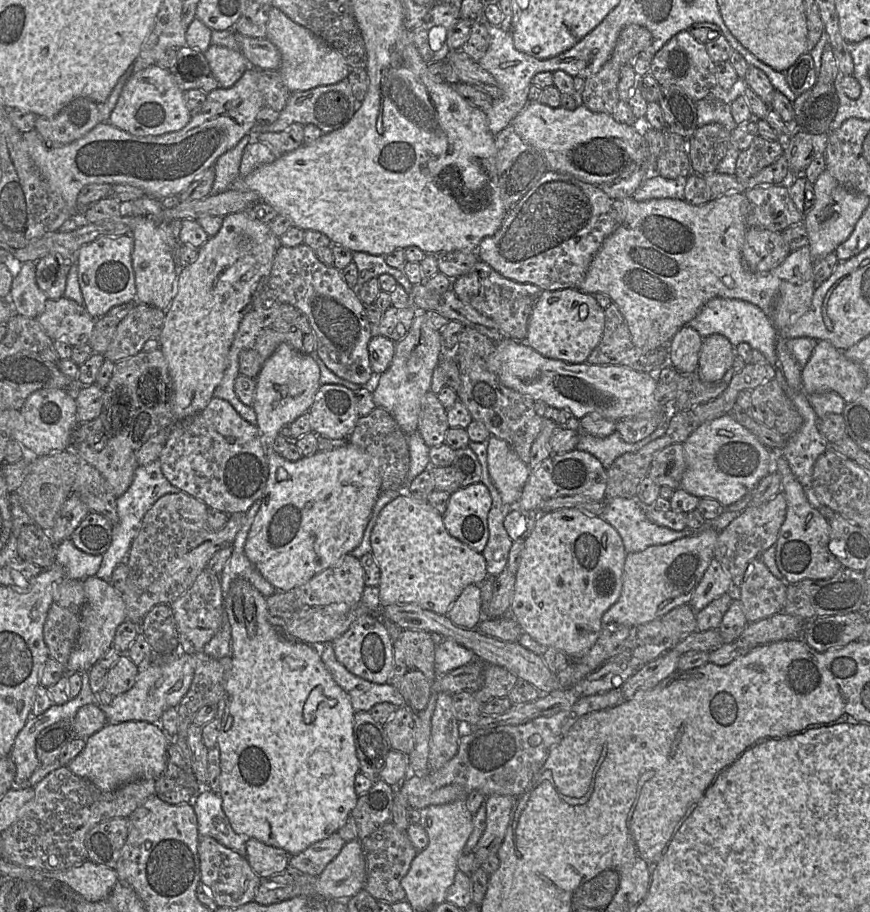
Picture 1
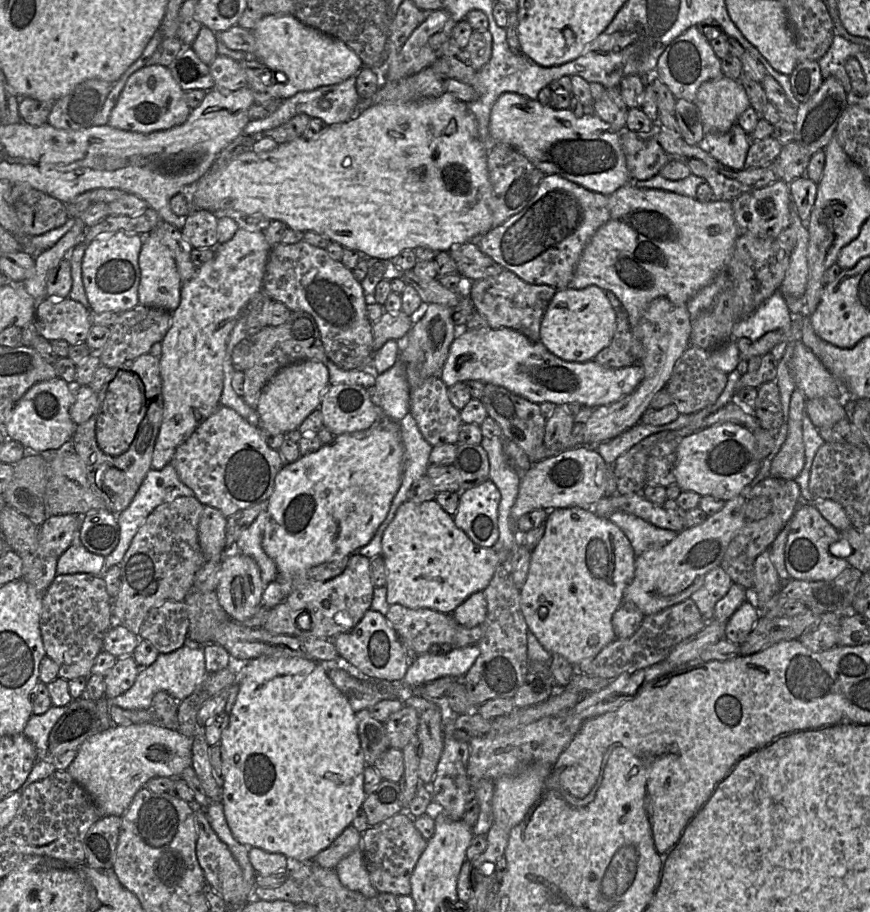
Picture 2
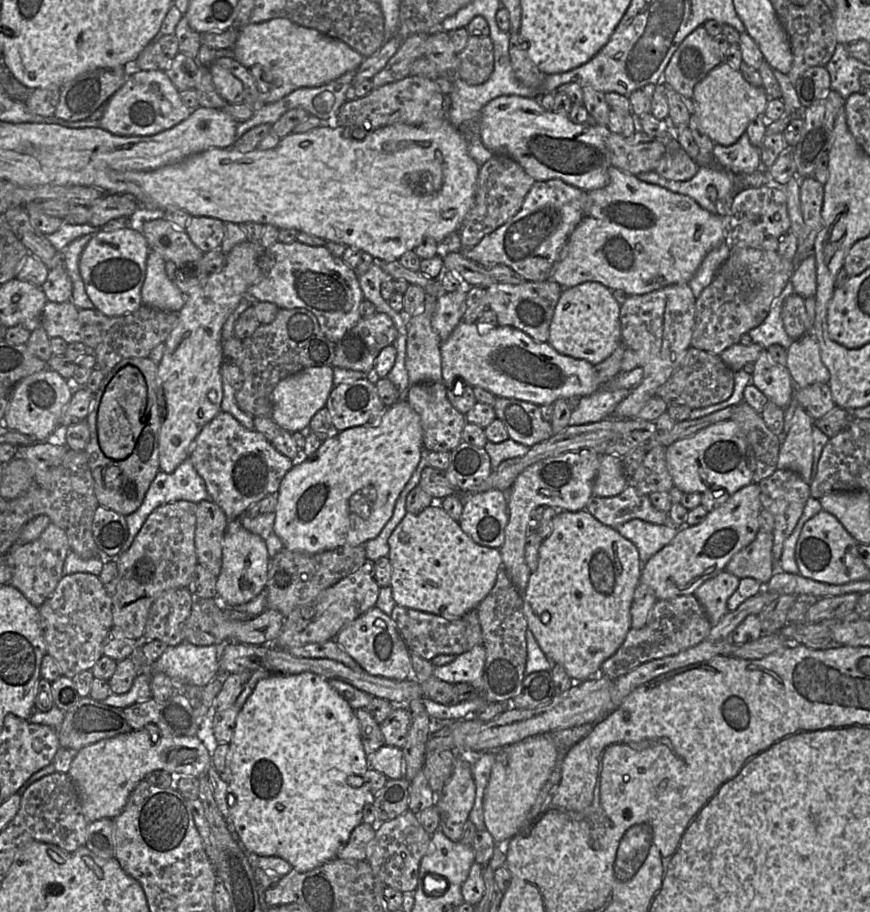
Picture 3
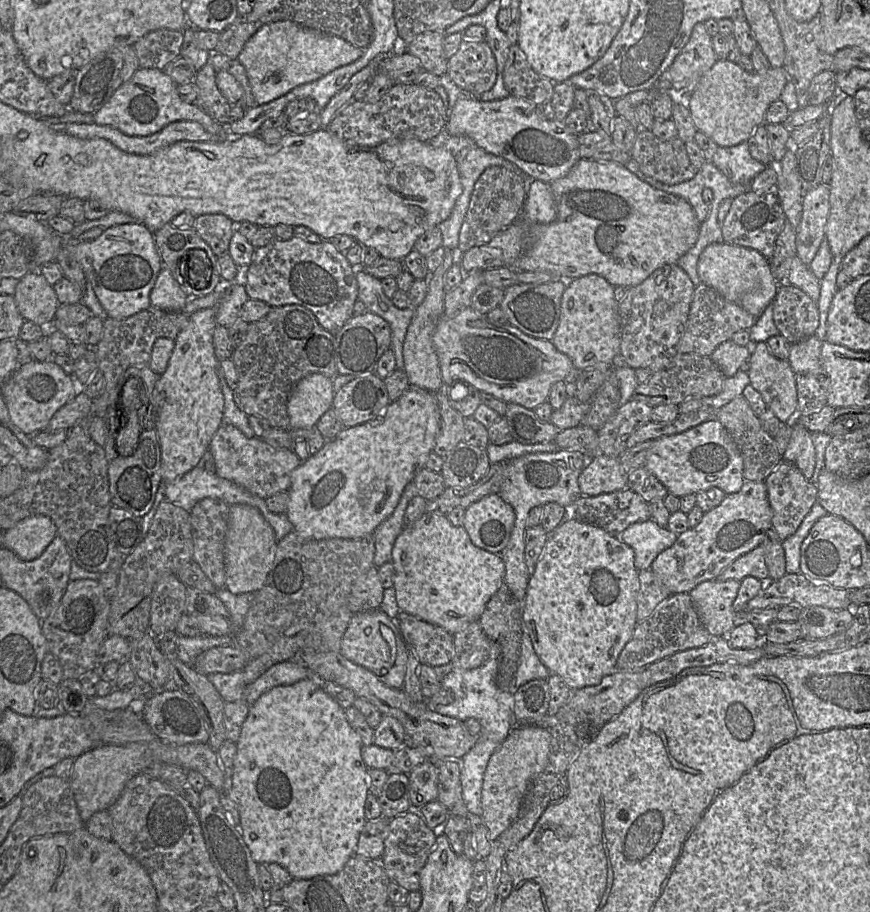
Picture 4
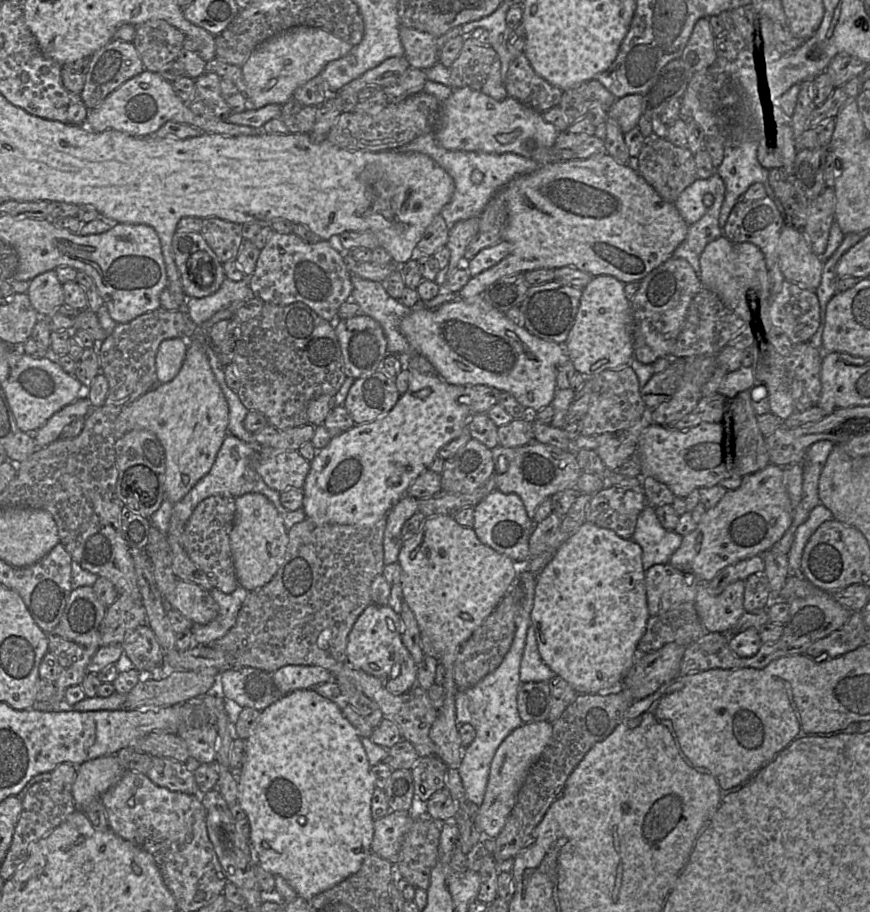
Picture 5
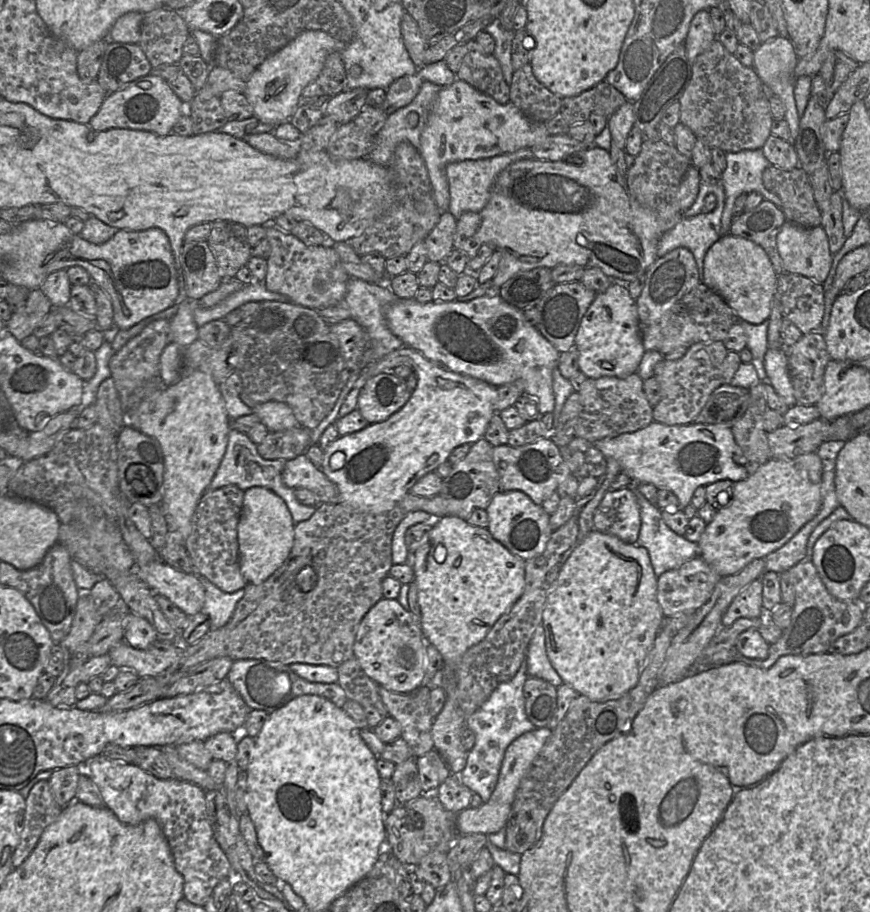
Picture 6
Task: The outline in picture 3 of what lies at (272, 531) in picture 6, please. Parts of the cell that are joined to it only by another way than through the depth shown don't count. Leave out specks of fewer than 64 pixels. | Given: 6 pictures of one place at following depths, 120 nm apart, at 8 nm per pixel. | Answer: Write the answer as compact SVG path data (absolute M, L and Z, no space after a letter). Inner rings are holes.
M239 519L230 520L223 538L222 565L216 582L217 594L230 606L251 601L266 586L269 561L265 541L246 530Z

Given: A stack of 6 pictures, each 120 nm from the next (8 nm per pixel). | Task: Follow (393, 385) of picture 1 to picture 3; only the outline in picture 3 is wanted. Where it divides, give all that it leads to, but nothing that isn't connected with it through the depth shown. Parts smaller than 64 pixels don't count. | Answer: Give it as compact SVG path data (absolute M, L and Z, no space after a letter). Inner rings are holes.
M462 282L462 285L454 292L444 292L438 297L431 324L439 335L441 343L449 338L462 321L467 293L471 287L473 286Z

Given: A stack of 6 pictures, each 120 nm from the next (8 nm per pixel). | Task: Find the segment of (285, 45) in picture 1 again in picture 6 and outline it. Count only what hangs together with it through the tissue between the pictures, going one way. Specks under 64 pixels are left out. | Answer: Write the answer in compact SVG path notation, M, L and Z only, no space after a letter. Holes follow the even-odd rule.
M306 30L270 55L246 81L244 95L253 109L253 116L273 127L289 121L302 97L303 89L318 77L327 56L334 51L342 52L345 45L324 31Z

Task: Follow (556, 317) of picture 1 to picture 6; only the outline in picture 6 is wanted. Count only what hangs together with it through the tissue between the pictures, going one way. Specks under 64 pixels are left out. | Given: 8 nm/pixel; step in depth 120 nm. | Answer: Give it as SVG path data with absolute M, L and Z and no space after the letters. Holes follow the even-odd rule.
M613 283L605 291L597 292L594 301L581 319L574 347L578 351L579 370L587 378L626 378L637 372L646 352L636 300L630 296L627 284Z

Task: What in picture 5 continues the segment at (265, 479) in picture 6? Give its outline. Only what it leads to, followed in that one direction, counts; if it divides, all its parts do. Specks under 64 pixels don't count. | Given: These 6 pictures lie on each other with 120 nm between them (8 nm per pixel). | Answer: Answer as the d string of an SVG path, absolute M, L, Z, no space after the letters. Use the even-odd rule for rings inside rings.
M228 433L217 453L211 470L177 503L172 504L168 499L164 499L160 508L150 517L150 525L154 525L161 533L167 534L171 516L179 519L183 525L186 525L198 504L204 499L214 495L236 499L247 493L260 493L267 497L282 516L287 531L295 524L304 521L307 518L305 511L302 508L296 511L285 509L280 501L281 493L268 487L262 477L253 468L253 462L258 459L260 447L258 443L248 444ZM232 451L237 451L237 458L232 456Z

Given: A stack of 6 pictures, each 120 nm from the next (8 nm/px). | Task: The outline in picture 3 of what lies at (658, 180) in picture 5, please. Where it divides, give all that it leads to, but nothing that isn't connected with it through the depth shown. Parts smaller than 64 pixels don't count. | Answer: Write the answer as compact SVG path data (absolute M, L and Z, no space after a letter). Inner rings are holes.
M673 138L660 158L655 172L667 180L687 181L695 176L699 165Z

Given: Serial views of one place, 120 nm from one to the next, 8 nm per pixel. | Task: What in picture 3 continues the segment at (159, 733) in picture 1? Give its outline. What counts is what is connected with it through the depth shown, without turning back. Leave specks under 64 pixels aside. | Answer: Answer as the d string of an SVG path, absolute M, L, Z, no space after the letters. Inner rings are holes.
M131 730L87 745L75 752L68 776L73 782L88 822L114 819L124 809L131 792L152 771L163 770L175 777L205 777L212 757L196 736L158 737L149 730Z

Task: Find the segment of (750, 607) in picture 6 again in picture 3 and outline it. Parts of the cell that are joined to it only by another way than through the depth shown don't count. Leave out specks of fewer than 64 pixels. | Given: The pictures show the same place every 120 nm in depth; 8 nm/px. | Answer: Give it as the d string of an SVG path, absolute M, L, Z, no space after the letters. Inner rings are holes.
M722 571L715 577L700 585L694 595L702 605L712 626L728 613L727 601L737 590L740 579L735 575Z

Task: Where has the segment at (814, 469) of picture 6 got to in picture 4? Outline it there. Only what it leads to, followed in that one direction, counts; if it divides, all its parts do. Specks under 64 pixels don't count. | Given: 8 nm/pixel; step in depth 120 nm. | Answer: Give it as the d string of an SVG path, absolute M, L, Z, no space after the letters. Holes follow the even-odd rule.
M746 480L739 492L727 494L717 507L704 513L699 524L679 534L675 543L654 559L650 570L672 594L689 593L698 584L715 579L737 558L761 545L766 531L770 528L773 528L772 509L765 482Z

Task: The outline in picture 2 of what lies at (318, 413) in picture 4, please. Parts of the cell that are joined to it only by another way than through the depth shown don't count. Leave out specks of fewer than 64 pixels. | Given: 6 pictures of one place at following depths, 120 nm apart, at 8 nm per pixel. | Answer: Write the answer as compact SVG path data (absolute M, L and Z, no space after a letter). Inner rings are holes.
M305 360L282 368L265 385L259 398L256 411L260 418L260 427L272 433L284 434L298 429L313 411L319 409L329 385L329 370L320 361Z

